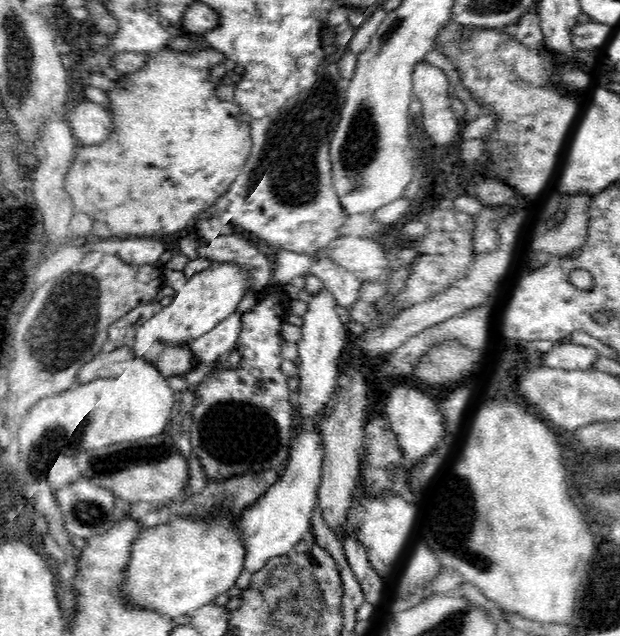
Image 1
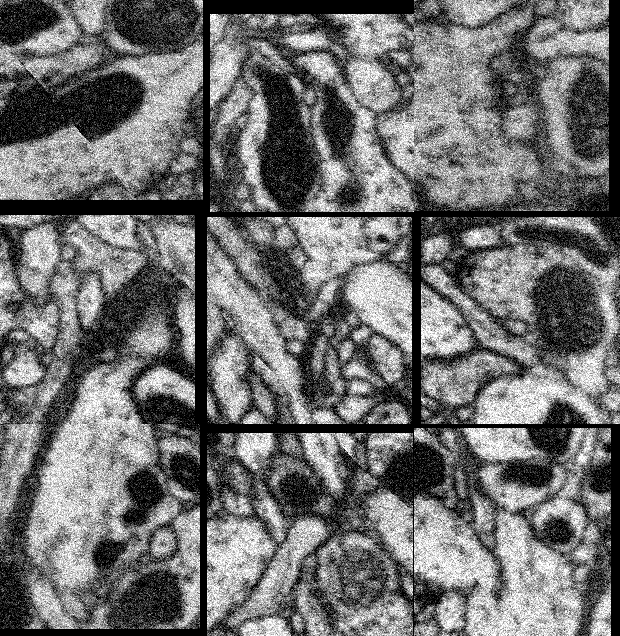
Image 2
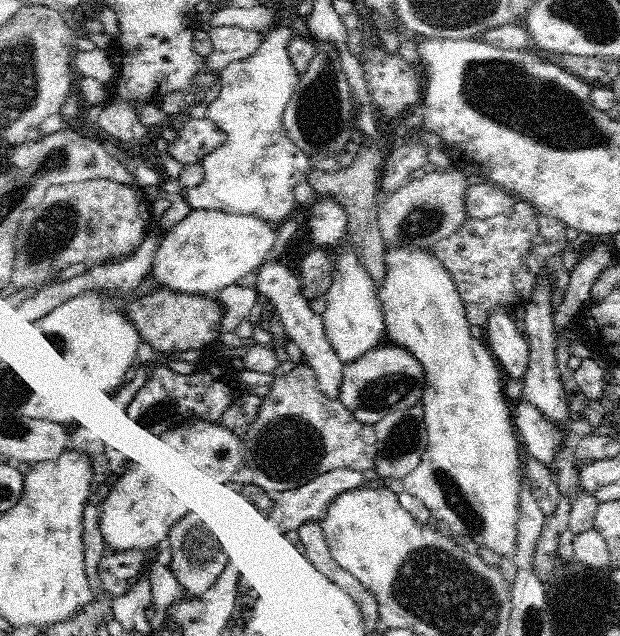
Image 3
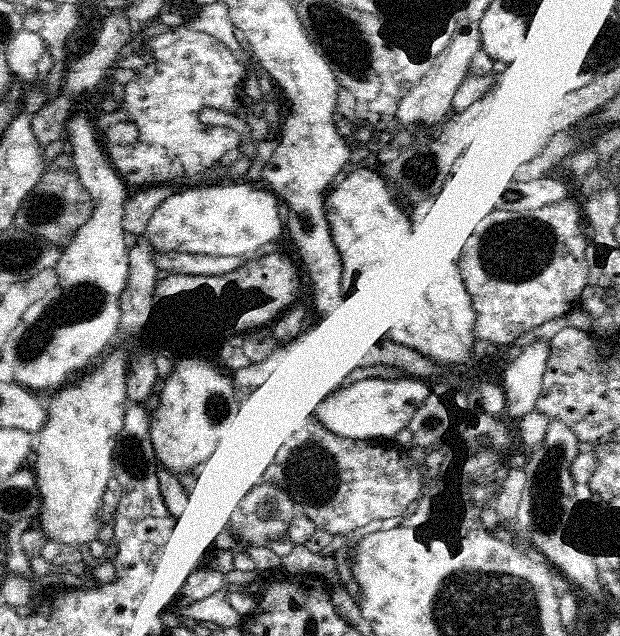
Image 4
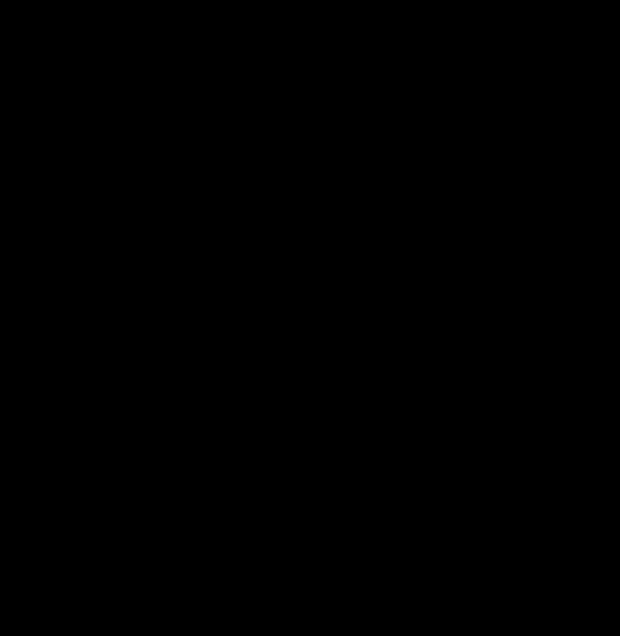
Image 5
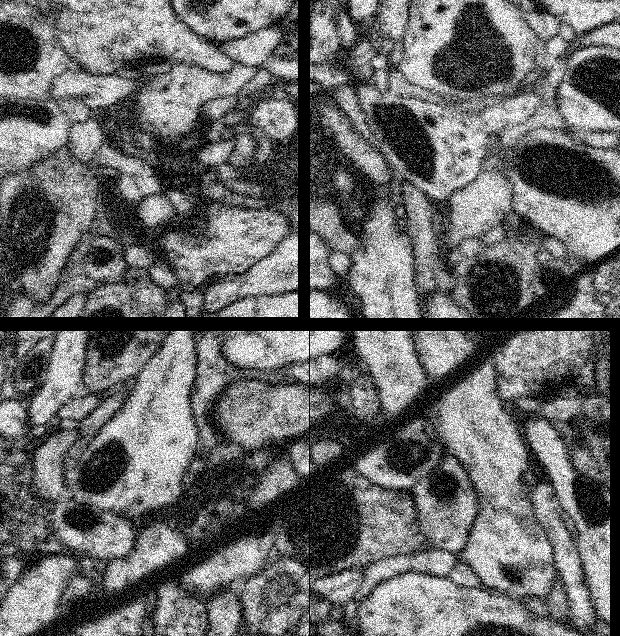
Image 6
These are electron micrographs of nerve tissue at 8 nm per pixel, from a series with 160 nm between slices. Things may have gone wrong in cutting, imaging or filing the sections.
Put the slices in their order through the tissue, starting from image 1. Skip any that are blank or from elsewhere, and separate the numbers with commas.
1, 2, 3, 6, 4

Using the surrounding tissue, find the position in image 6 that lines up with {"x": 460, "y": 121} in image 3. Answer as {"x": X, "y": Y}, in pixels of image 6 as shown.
{"x": 511, "y": 196}

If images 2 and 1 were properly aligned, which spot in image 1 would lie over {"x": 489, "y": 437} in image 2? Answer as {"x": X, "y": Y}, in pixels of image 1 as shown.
{"x": 138, "y": 405}

